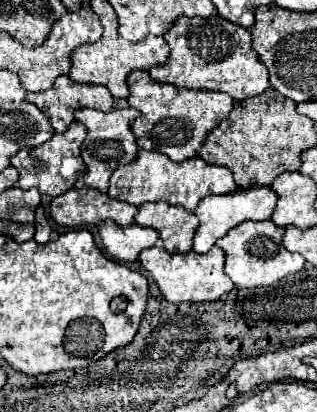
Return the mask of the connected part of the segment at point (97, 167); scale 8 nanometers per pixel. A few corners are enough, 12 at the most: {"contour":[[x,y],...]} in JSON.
{"contour":[[131,107],[75,111],[87,127],[85,187],[107,193],[111,173],[139,149]]}

